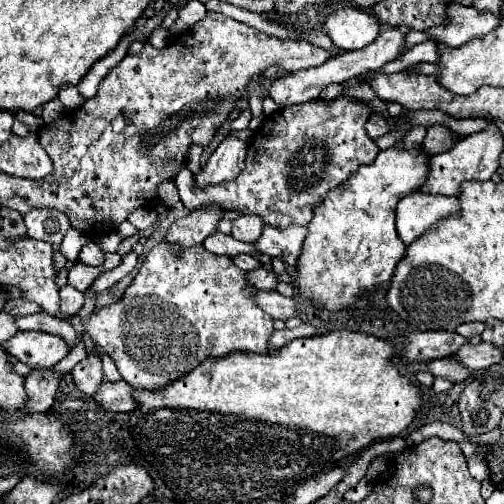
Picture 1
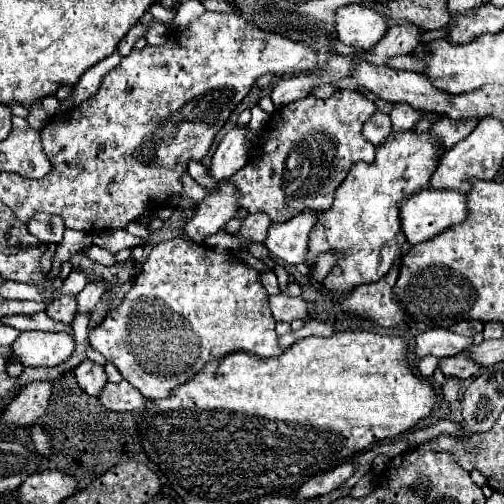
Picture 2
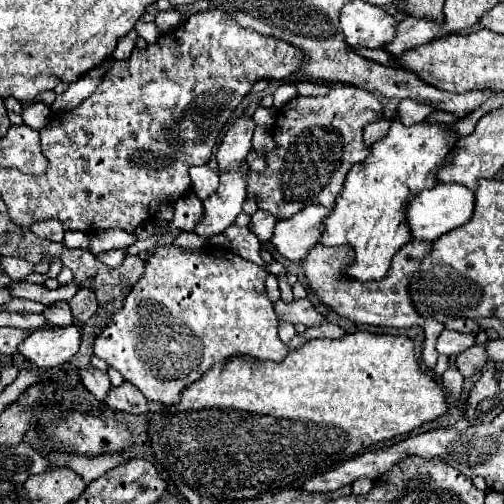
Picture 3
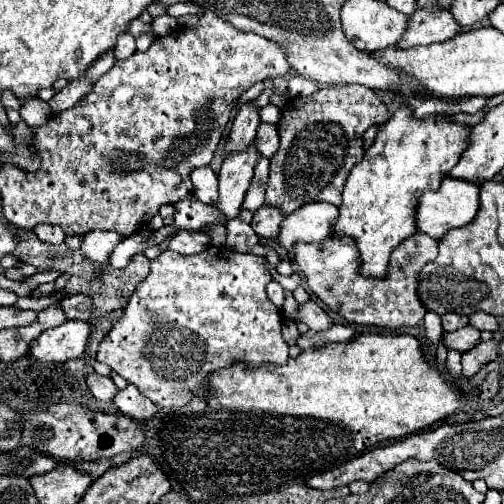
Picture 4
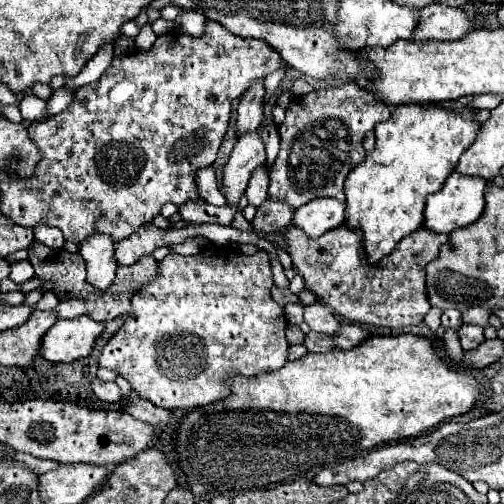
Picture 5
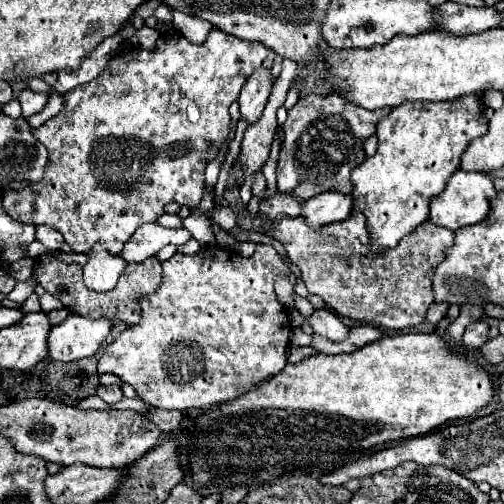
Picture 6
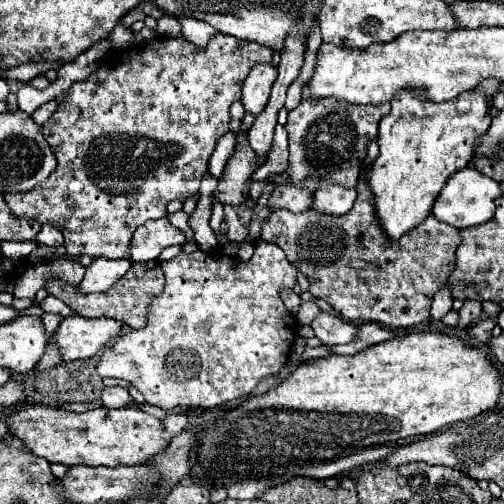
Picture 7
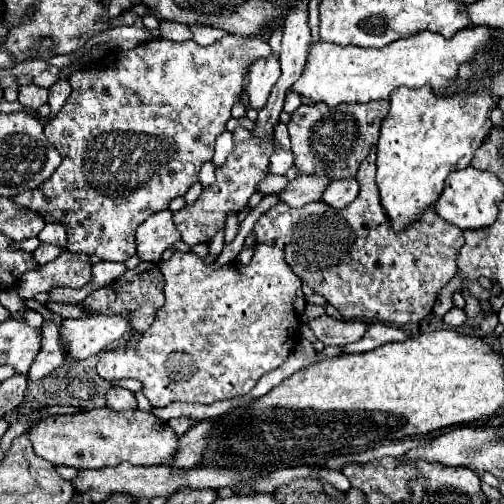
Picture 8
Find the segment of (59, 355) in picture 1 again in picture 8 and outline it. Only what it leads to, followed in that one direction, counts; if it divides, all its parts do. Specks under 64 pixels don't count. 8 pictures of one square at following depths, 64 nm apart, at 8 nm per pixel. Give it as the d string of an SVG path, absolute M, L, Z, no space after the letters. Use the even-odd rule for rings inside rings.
M84 316L76 320L62 320L60 336L66 354L76 360L96 356L108 344L130 334L130 322L124 316Z

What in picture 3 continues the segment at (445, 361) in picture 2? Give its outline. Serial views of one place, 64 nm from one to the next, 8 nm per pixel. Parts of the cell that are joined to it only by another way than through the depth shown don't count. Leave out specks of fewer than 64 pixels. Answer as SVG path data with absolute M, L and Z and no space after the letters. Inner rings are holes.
M476 344L476 346L468 348L466 352L458 354L454 366L456 366L456 370L458 370L464 378L468 378L468 376L480 372L480 370L484 368L486 360L488 360L488 358L486 358L486 354L484 354L484 346L478 346L478 344Z

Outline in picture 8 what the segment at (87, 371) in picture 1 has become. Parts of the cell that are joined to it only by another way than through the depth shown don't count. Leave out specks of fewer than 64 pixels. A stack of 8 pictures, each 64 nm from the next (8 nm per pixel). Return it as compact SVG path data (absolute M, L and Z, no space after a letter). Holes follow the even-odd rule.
M114 386L106 392L106 406L112 410L128 410L128 408L136 408L136 398L130 390Z

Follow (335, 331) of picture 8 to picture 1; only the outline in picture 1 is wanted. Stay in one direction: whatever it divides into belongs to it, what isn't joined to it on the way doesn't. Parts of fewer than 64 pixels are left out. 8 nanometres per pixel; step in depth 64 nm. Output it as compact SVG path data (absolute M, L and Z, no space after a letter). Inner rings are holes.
M258 290L256 296L252 296L256 306L260 306L266 314L270 314L272 318L280 318L280 320L288 320L292 316L298 316L298 308L296 308L296 300L294 298L286 298L278 292L264 292Z

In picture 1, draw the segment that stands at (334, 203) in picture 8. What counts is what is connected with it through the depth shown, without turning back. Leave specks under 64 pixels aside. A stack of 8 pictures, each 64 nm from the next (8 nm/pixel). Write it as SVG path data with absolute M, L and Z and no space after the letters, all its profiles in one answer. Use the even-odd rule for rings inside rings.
M288 226L286 230L264 228L262 236L254 242L256 254L266 254L270 258L282 256L282 260L290 266L296 264L296 254L300 254L300 244L304 242L306 226Z

